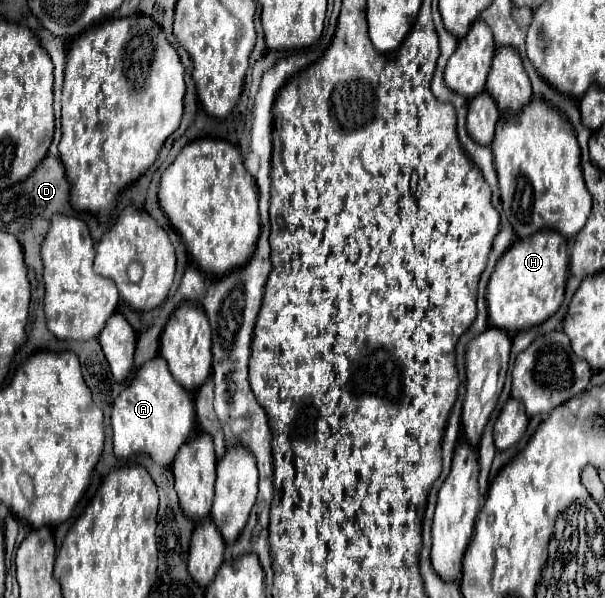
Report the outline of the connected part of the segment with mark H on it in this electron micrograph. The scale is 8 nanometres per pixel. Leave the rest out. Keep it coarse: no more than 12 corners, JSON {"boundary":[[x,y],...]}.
{"boundary":[[519,239],[489,285],[489,321],[507,333],[563,303],[567,239]]}

